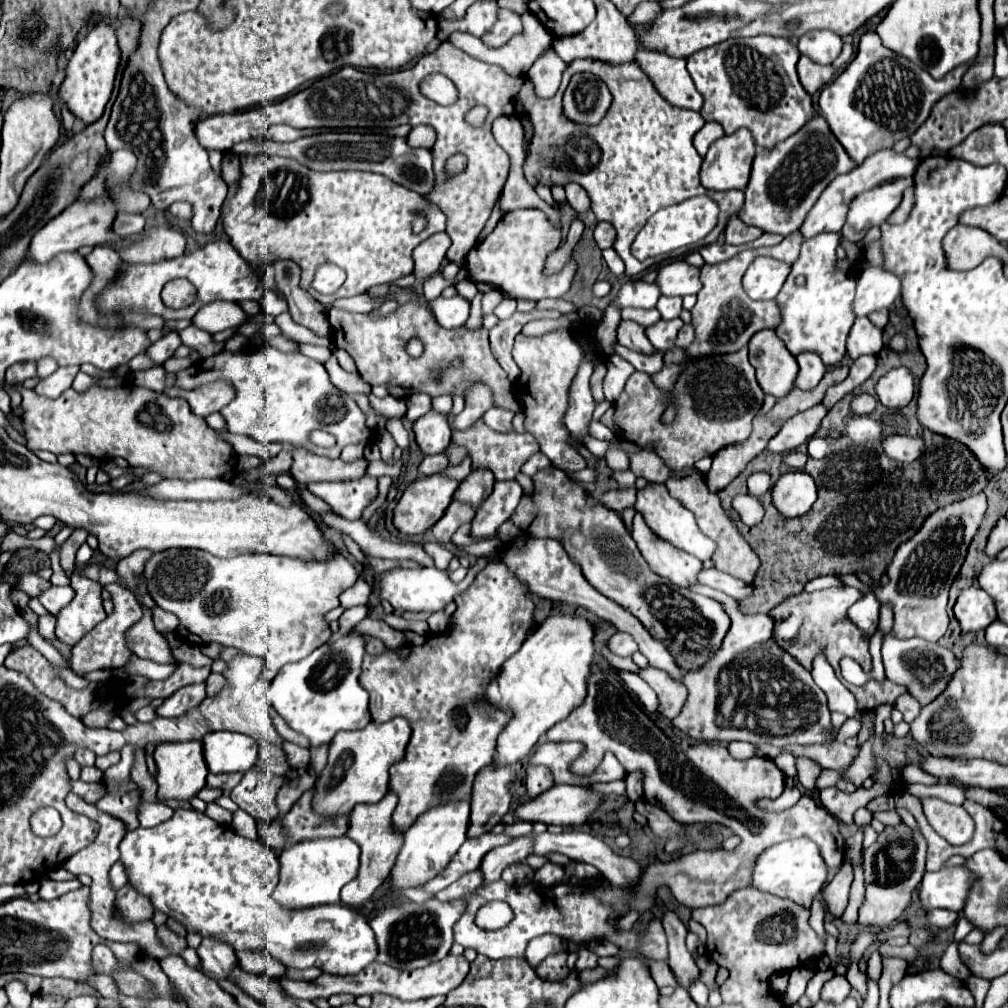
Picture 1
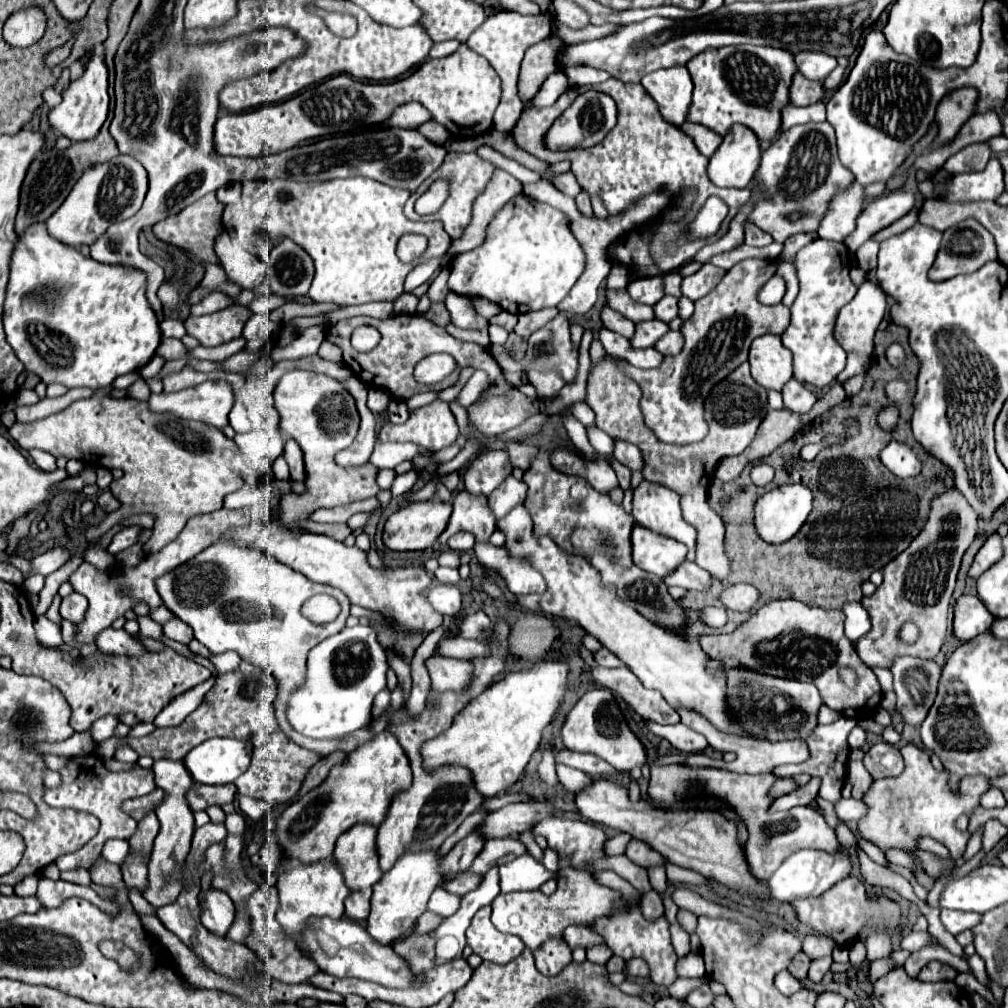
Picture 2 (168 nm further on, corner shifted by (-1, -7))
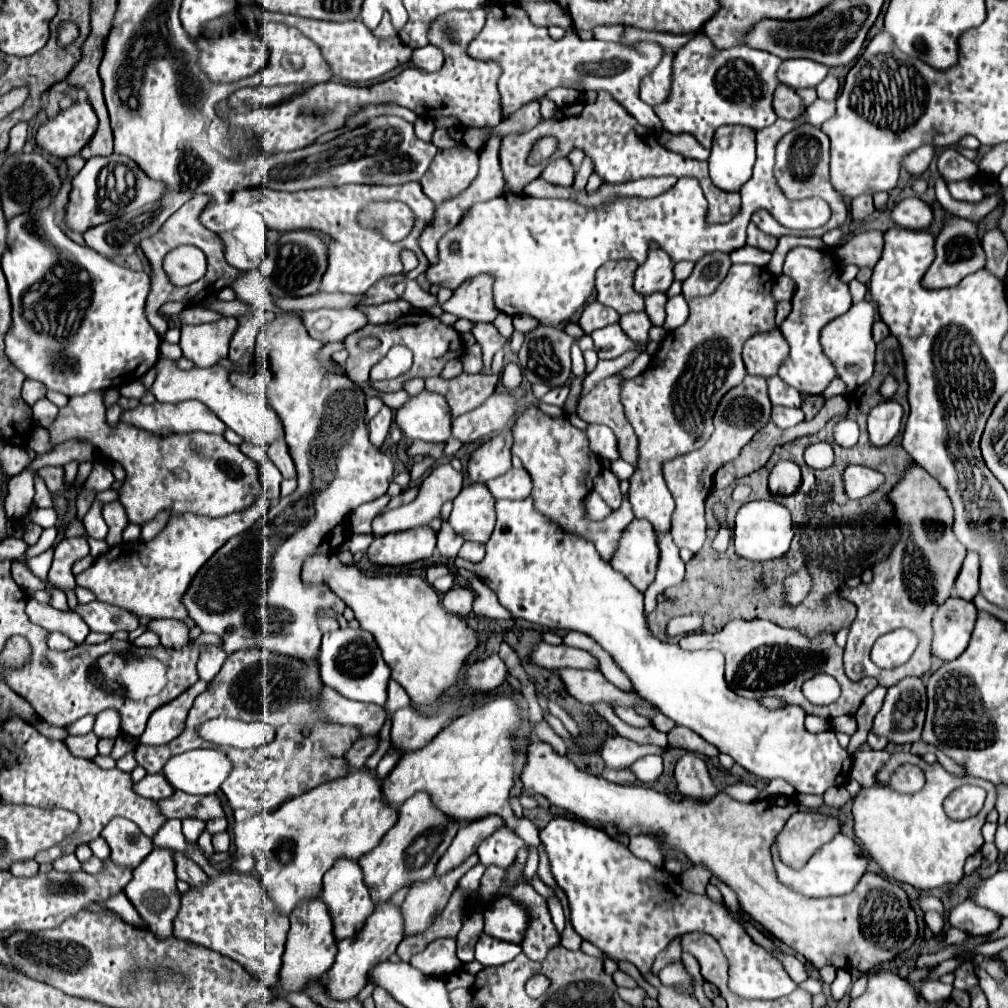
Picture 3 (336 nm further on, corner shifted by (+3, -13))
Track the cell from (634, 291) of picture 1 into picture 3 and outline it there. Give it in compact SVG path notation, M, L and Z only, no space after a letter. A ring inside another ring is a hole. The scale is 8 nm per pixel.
M651 248L651 256L643 266L637 268L633 288L641 296L649 296L653 292L667 292L673 282L673 264L667 260L665 252L659 248Z

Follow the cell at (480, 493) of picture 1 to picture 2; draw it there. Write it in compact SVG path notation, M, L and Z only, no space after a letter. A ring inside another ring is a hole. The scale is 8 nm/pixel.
M493 450L493 452L481 452L475 460L469 462L469 466L463 472L465 490L471 494L483 494L489 496L513 470L509 462L507 450Z

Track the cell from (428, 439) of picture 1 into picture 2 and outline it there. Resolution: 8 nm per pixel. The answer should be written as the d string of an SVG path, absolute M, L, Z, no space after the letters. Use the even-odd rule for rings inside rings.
M435 400L409 412L409 420L401 426L384 423L377 435L378 442L415 442L429 450L441 450L457 440L459 428L451 408L443 400Z

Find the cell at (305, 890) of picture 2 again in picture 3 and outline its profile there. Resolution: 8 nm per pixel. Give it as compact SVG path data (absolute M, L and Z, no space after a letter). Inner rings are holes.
M321 896L301 900L289 914L289 920L291 920L291 928L287 934L287 946L283 954L281 986L289 992L299 992L303 990L303 984L311 980L311 976L319 978L325 970L331 968L337 954L337 940L333 936L333 922L329 916L329 908Z

